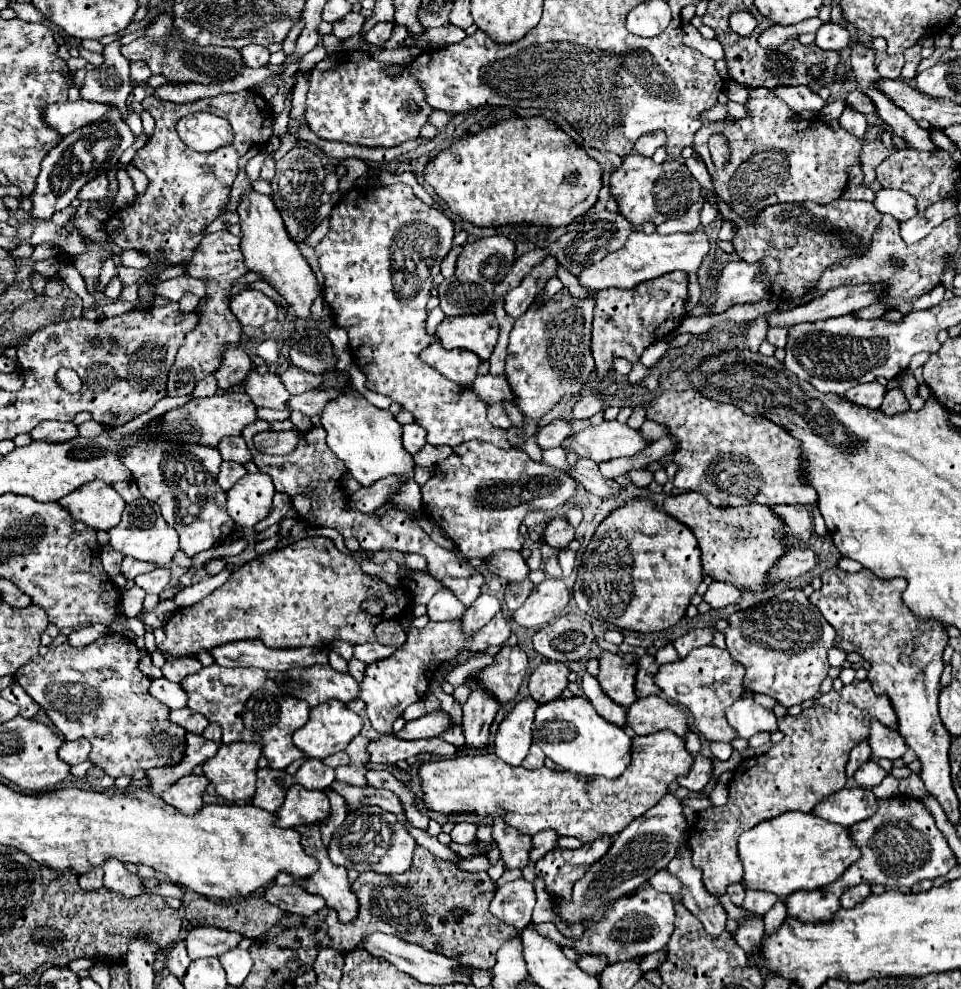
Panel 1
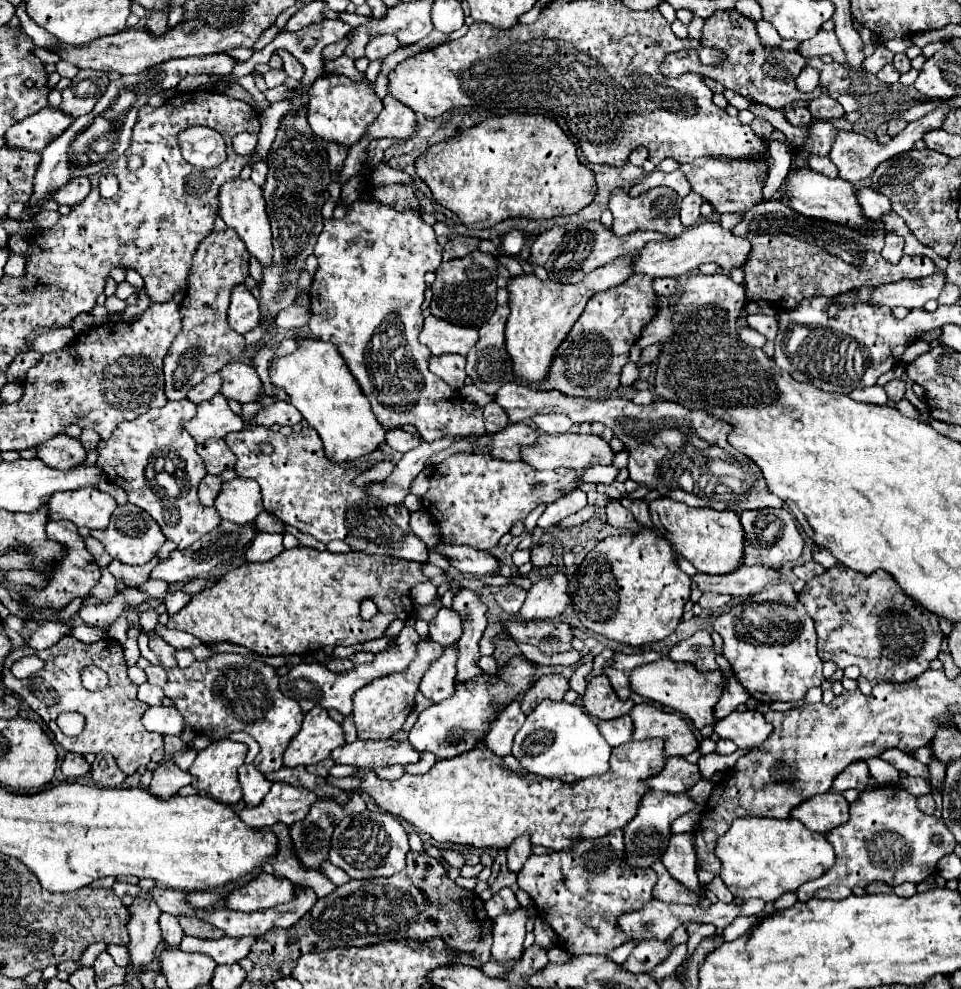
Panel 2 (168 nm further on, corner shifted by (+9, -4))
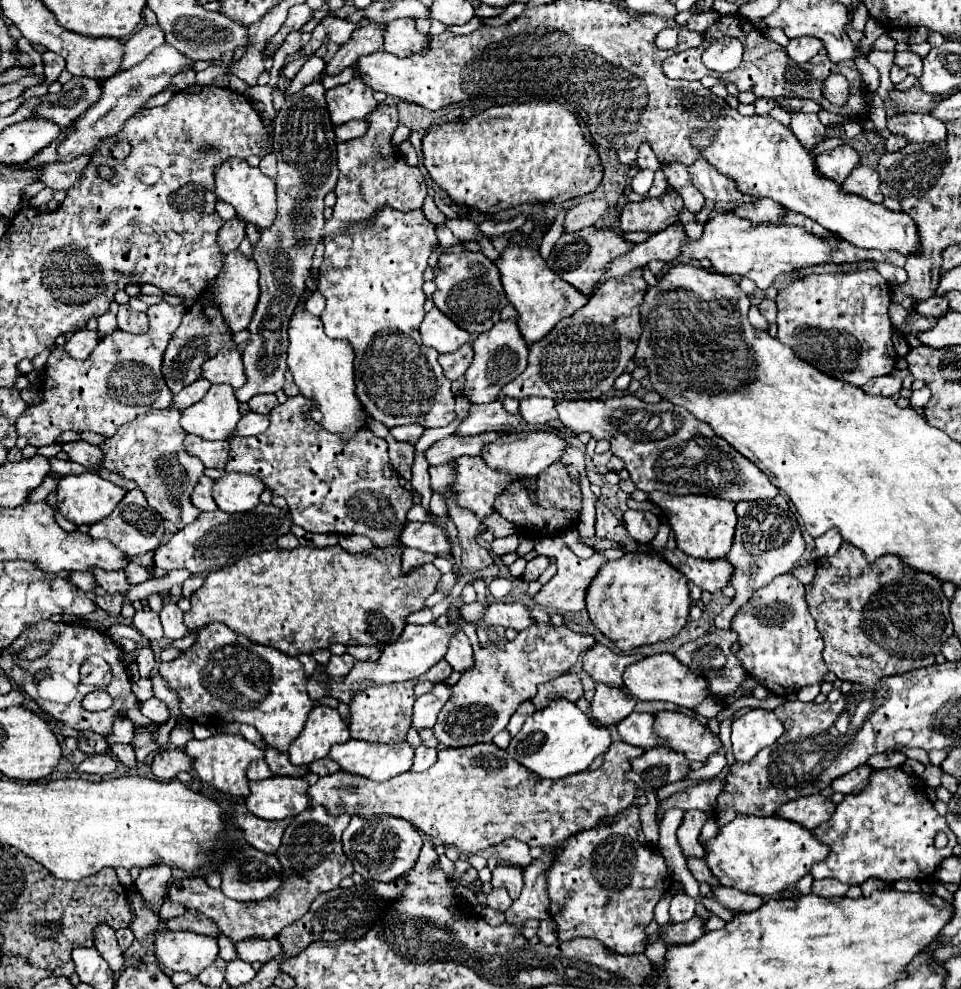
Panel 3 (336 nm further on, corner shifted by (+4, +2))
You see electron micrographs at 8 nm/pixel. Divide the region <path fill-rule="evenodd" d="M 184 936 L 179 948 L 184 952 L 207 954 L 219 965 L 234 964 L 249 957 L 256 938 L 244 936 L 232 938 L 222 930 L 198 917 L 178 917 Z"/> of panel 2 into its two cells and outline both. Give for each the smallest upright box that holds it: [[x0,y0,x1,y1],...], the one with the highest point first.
[[178,917,225,940],[179,936,256,965]]

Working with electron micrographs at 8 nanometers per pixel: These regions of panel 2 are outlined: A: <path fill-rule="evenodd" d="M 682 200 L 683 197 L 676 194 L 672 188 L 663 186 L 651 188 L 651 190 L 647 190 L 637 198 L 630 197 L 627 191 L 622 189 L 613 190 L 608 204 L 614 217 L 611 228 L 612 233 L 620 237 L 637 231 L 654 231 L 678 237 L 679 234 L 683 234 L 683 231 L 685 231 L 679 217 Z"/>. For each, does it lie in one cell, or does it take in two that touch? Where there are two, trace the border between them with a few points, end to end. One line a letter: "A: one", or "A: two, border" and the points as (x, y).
A: one

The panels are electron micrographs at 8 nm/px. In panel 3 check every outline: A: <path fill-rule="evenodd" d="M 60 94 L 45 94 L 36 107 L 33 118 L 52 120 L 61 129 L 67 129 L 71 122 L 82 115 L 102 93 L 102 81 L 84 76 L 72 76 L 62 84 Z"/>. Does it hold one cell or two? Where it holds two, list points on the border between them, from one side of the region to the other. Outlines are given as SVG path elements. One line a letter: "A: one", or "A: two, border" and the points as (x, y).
A: one

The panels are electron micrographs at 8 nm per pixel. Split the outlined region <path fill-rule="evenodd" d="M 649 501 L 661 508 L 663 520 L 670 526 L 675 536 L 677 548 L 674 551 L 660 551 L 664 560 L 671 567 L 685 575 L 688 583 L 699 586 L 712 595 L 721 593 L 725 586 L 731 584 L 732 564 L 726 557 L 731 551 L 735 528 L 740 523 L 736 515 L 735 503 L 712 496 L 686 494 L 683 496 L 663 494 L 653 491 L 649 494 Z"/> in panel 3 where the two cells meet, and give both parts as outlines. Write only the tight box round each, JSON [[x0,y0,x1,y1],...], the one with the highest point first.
[[648,491,740,560],[660,550,732,595]]

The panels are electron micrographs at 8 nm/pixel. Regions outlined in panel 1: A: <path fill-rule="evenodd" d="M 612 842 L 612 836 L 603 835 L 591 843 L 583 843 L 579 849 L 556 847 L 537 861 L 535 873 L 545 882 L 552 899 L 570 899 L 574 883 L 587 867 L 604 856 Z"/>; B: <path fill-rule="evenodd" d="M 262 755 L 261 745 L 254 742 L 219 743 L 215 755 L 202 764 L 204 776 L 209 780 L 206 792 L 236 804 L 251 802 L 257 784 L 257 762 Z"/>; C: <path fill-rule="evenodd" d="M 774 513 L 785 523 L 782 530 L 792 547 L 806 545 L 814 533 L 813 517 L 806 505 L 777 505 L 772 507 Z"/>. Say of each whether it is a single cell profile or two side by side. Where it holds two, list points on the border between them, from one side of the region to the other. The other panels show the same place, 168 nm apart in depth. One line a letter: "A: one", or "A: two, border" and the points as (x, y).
A: one
B: one
C: one

